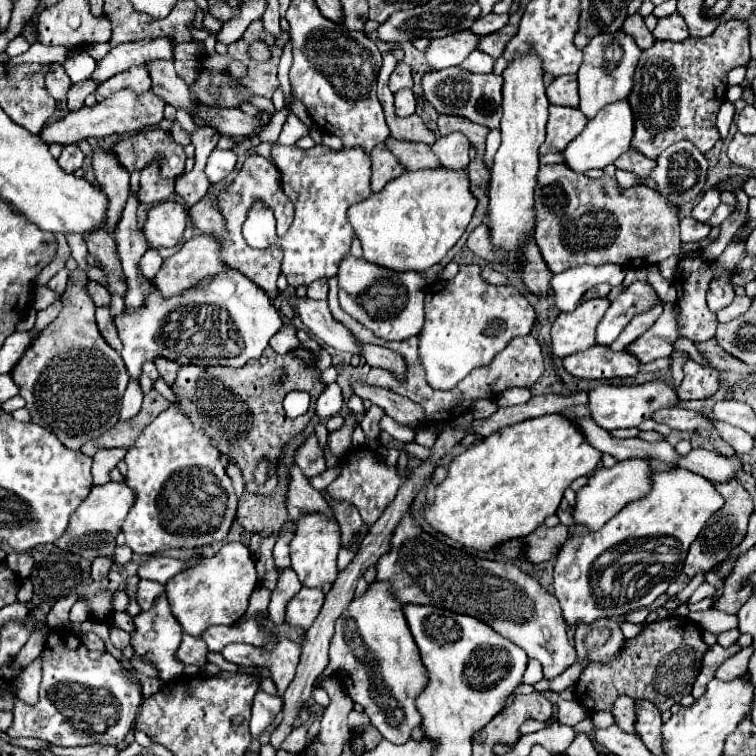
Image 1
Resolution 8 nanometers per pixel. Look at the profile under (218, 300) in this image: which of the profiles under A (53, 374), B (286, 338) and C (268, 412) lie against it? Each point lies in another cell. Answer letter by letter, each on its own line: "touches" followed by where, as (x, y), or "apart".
A: touches (124, 364)
B: touches (274, 334)
C: touches (225, 365)

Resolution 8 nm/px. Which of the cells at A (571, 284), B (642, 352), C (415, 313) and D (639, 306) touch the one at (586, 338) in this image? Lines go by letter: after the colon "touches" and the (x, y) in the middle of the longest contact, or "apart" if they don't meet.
A: touches (571, 310)
B: apart
C: apart
D: touches (600, 321)

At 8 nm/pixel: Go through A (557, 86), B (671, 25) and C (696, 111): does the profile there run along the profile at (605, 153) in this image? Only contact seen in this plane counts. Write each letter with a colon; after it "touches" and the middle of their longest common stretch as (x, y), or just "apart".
A: apart
B: apart
C: touches (633, 121)

